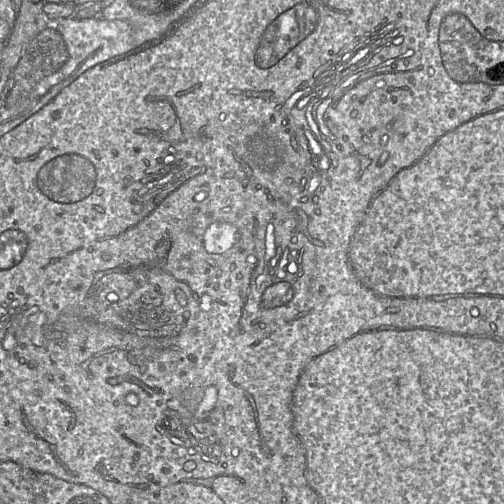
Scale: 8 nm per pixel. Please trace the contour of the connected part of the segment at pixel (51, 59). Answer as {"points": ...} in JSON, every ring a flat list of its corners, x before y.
{"points":[[48,26,25,47,13,73,13,86,5,99,5,109,19,106,36,85,58,71,69,59,63,36]]}

